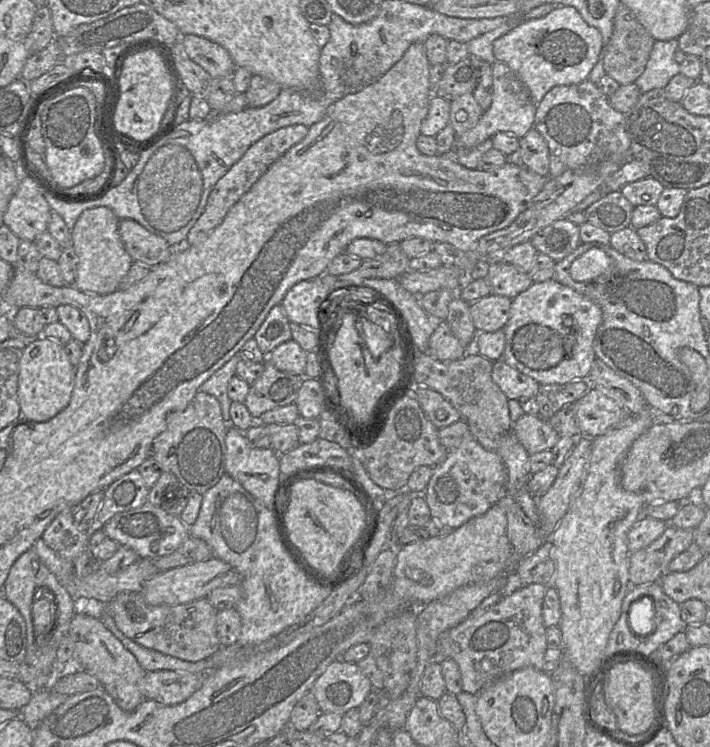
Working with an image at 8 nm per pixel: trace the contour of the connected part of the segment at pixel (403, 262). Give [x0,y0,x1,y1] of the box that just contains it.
[319,243,409,291]

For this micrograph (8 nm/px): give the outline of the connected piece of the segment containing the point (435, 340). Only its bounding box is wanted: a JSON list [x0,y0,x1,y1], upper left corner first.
[428,319,466,361]

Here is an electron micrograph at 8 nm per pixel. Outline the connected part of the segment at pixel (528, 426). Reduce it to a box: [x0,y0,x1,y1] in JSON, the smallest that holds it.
[512,413,560,456]

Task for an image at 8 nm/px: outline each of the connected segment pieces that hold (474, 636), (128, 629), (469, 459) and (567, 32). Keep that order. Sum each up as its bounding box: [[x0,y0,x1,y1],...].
[[431,583,547,695],[105,591,221,662],[423,433,506,529],[493,6,603,105]]

